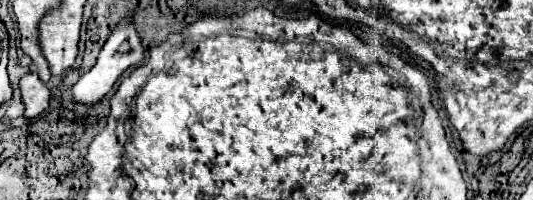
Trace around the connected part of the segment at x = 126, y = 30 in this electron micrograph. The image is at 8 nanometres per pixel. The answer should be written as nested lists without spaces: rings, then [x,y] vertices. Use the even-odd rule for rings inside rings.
[[[122,19],[122,21],[118,23],[118,27],[110,33],[108,41],[104,43],[104,47],[102,47],[102,51],[100,51],[100,55],[98,55],[96,65],[94,65],[88,73],[84,73],[84,75],[78,79],[78,83],[72,85],[72,89],[70,89],[70,91],[72,91],[72,99],[74,99],[76,103],[82,103],[82,105],[94,105],[94,103],[98,103],[98,101],[112,89],[112,85],[116,83],[116,79],[118,79],[130,65],[138,65],[138,63],[142,61],[142,57],[144,57],[144,49],[142,49],[142,45],[140,45],[140,37],[138,37],[138,33],[136,33],[132,21]],[[124,43],[128,45],[128,51],[126,51],[126,53],[120,51],[120,47],[122,47]]]

